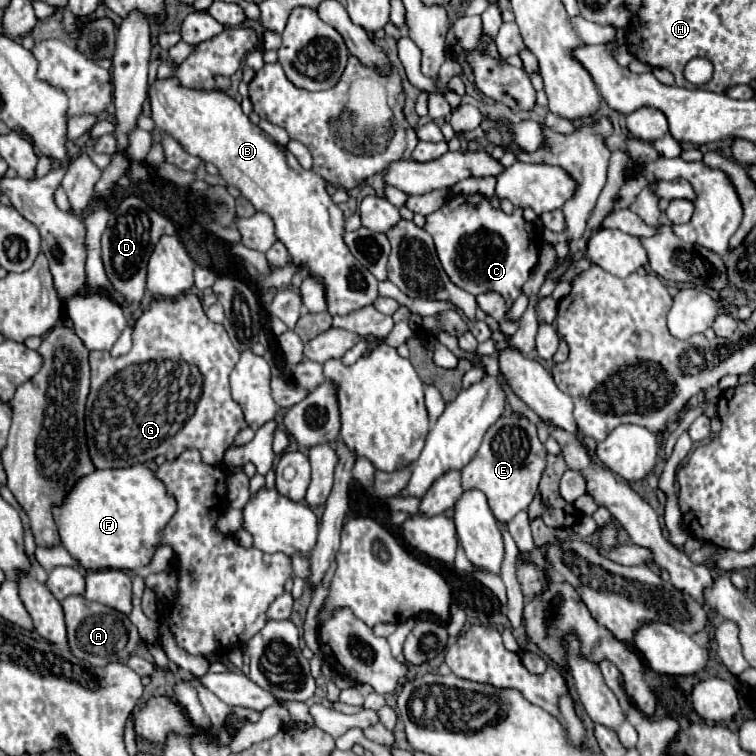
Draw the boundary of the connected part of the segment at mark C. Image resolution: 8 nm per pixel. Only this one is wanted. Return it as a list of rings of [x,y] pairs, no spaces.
[[[479,192],[451,196],[439,210],[425,216],[425,230],[433,236],[437,256],[451,282],[473,296],[497,292],[515,302],[539,260],[541,234],[533,222],[523,218],[523,208],[515,206],[511,214],[505,214]]]

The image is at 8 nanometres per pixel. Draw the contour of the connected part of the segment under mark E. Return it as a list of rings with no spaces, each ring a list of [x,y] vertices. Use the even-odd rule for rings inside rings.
[[[521,414],[501,416],[485,434],[481,448],[471,464],[461,472],[463,488],[479,488],[485,492],[497,520],[509,522],[519,510],[527,510],[537,494],[537,484],[545,470],[547,450],[537,438],[537,428]]]

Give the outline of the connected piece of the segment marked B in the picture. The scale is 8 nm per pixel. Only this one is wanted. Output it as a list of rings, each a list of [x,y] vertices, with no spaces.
[[[171,76],[165,80],[155,78],[155,82],[149,86],[149,104],[151,104],[151,116],[157,124],[157,128],[165,134],[171,134],[189,154],[201,158],[203,162],[211,162],[217,166],[221,178],[227,184],[233,184],[239,188],[239,192],[255,206],[255,210],[265,212],[275,222],[275,236],[287,246],[291,260],[295,264],[305,264],[309,274],[321,276],[327,286],[327,312],[331,316],[335,314],[349,314],[353,310],[359,310],[367,304],[373,304],[377,294],[377,280],[375,276],[359,264],[353,254],[349,252],[347,244],[343,242],[343,212],[339,206],[333,204],[331,196],[327,194],[327,180],[313,170],[303,170],[297,158],[285,148],[279,146],[271,136],[267,136],[259,126],[253,126],[249,122],[249,116],[243,114],[241,104],[227,96],[223,90],[195,90],[185,88],[181,82]]]

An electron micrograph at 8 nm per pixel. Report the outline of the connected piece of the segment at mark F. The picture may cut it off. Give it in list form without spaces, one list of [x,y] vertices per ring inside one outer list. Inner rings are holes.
[[[143,464],[121,470],[95,470],[79,478],[67,498],[51,508],[61,544],[85,570],[143,568],[161,544],[163,528],[175,510],[177,504],[165,492],[163,482]]]

